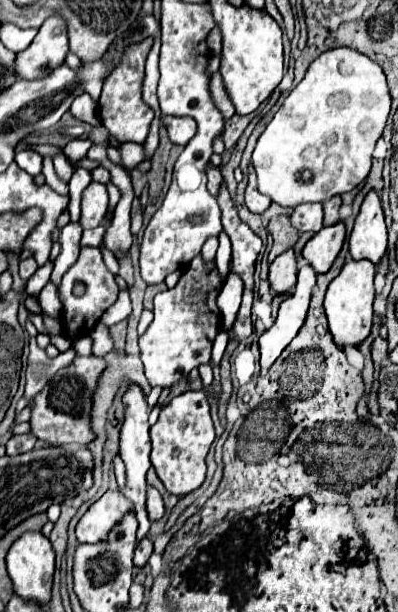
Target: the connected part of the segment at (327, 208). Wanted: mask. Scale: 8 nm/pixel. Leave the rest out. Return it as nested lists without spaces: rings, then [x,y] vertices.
[[[334,195],[332,199],[328,199],[328,201],[322,205],[322,207],[324,207],[324,223],[326,223],[326,225],[334,225],[334,223],[340,221],[340,217],[338,217],[340,205],[342,205],[340,195]]]

